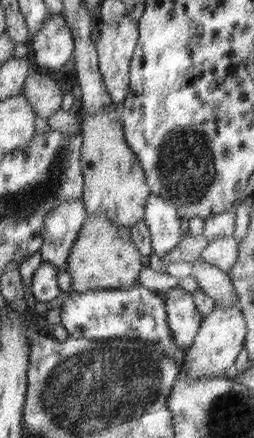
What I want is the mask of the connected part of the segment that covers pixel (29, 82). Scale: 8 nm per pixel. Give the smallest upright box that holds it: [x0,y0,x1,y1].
[23,71,62,119]

